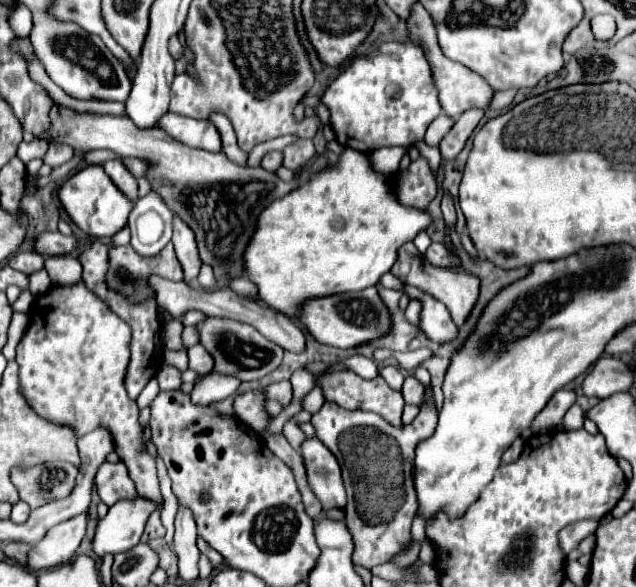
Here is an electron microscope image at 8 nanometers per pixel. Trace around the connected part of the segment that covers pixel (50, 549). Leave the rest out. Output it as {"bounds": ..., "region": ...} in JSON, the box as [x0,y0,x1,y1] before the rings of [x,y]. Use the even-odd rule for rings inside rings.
{"bounds":[27,513,87,571],"region":[[[85,513],[51,527],[41,541],[31,545],[27,553],[27,567],[31,571],[39,571],[71,561],[75,549],[85,537],[85,527],[87,527]]]}

